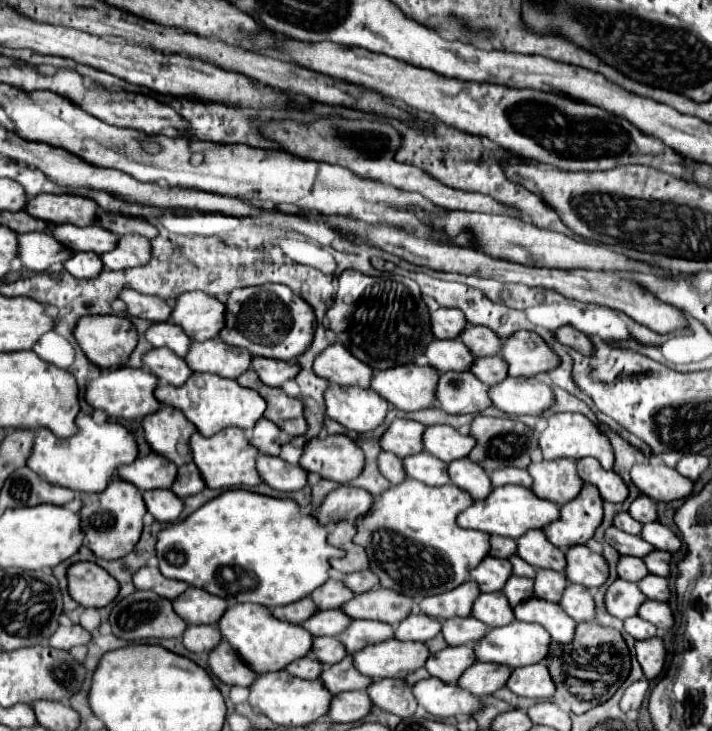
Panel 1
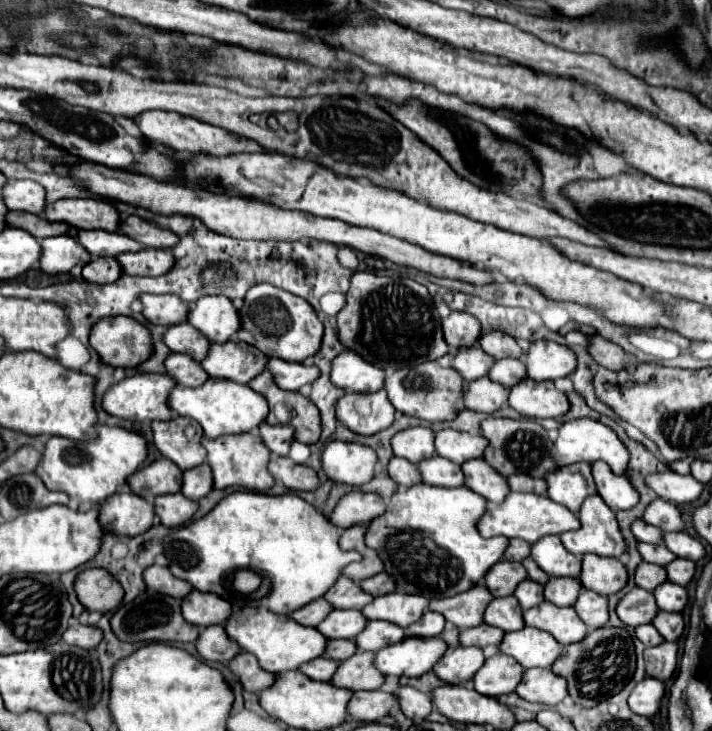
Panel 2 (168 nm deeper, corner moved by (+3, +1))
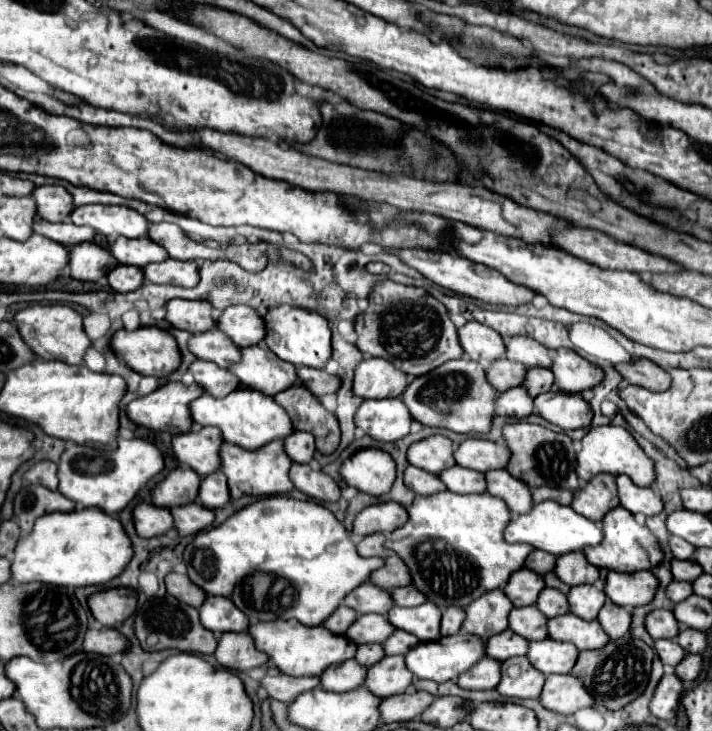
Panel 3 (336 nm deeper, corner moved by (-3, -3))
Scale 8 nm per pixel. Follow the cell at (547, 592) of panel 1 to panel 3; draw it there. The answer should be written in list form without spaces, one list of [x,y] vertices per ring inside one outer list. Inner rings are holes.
[[[593,584],[571,586],[571,590],[567,592],[569,610],[585,620],[595,620],[605,600],[607,600],[607,596],[603,594],[603,590],[599,590]]]

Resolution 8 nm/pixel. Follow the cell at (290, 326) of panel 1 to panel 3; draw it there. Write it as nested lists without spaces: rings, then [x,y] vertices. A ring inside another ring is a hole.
[[[281,304],[281,306],[269,308],[263,320],[265,320],[265,330],[267,330],[265,344],[281,360],[291,362],[295,366],[323,368],[327,360],[331,358],[331,330],[329,330],[327,320],[319,312],[297,308],[291,304]]]

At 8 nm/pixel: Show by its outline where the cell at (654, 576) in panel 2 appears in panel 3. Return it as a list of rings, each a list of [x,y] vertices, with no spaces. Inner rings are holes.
[[[671,580],[665,588],[667,598],[671,598],[671,602],[681,602],[681,598],[687,598],[689,594],[693,594],[691,590],[691,582],[683,582],[683,580]]]

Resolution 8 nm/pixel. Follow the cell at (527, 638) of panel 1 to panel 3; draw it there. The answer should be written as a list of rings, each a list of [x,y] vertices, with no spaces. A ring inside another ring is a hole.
[[[543,638],[537,642],[529,642],[527,658],[531,664],[547,674],[569,674],[571,666],[575,664],[579,650],[567,642],[557,642],[553,638]]]

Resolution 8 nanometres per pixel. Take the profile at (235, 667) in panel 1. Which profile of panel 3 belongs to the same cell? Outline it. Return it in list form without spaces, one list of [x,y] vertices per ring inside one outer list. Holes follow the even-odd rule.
[[[263,664],[265,668],[265,676],[259,680],[261,688],[267,690],[269,698],[281,700],[281,702],[291,702],[291,698],[295,698],[295,694],[301,694],[303,690],[311,690],[319,686],[319,678],[317,676],[287,676],[283,672],[279,672],[277,668]]]

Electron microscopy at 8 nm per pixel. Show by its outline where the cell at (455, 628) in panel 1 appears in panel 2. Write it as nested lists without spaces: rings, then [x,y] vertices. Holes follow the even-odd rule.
[[[481,624],[481,626],[475,626],[475,628],[467,628],[467,630],[461,630],[461,644],[463,646],[477,646],[477,648],[485,648],[489,644],[493,646],[499,646],[501,644],[501,638],[505,636],[505,632],[501,628],[493,628],[489,624]]]

